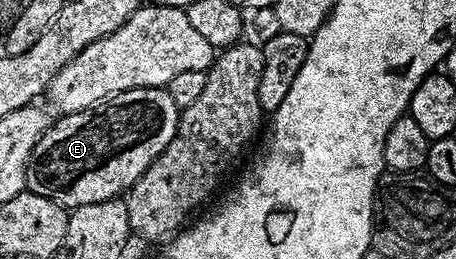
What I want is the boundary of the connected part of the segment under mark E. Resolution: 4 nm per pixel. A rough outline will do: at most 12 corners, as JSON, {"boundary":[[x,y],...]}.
{"boundary":[[166,88],[59,115],[25,191],[67,210],[121,197],[172,142]]}

